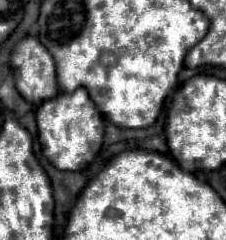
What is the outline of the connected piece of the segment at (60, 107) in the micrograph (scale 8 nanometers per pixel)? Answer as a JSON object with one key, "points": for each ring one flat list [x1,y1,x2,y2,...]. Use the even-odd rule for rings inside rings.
{"points":[[84,87,72,93,60,93,54,99,48,99,46,103,42,103,36,111,36,123,38,123,42,153,56,169,82,171,92,163,92,159,102,147,104,117,96,109,94,101,90,99]]}

